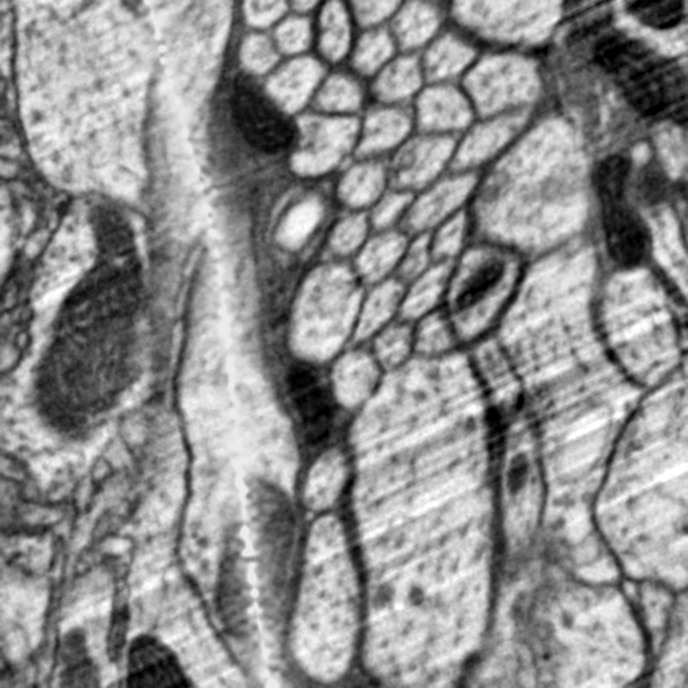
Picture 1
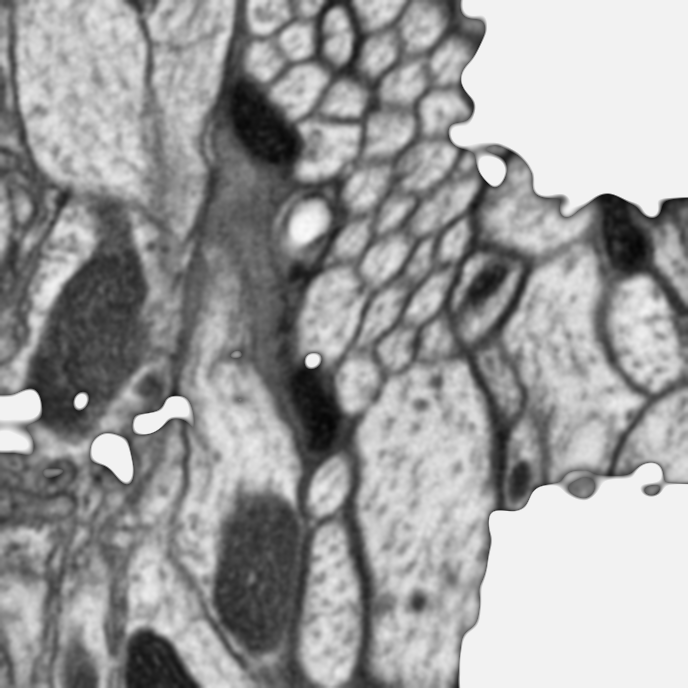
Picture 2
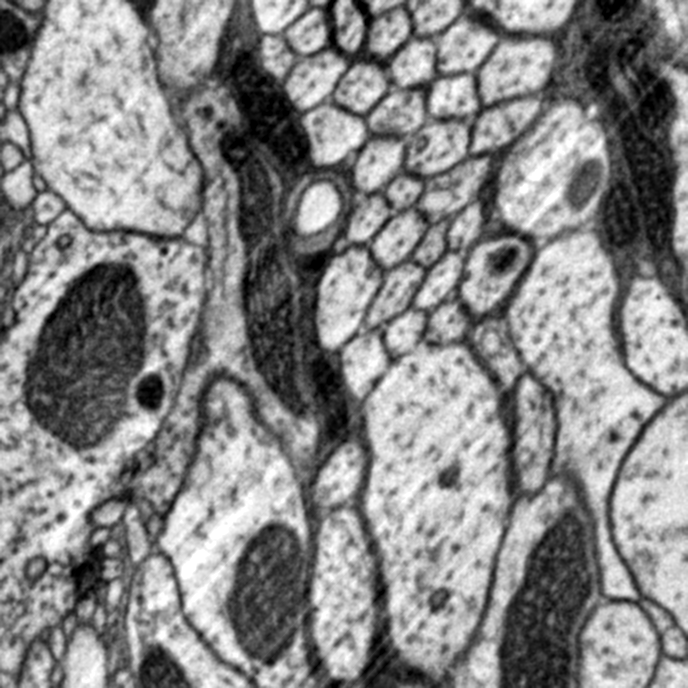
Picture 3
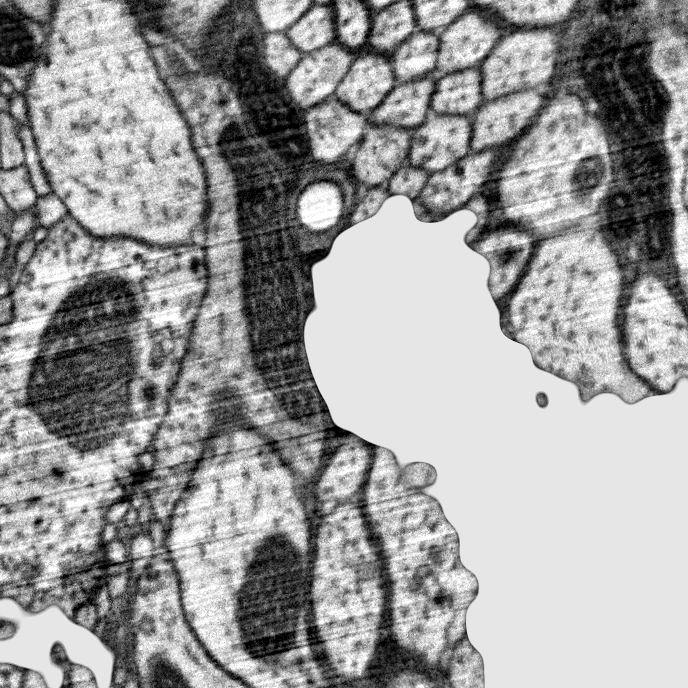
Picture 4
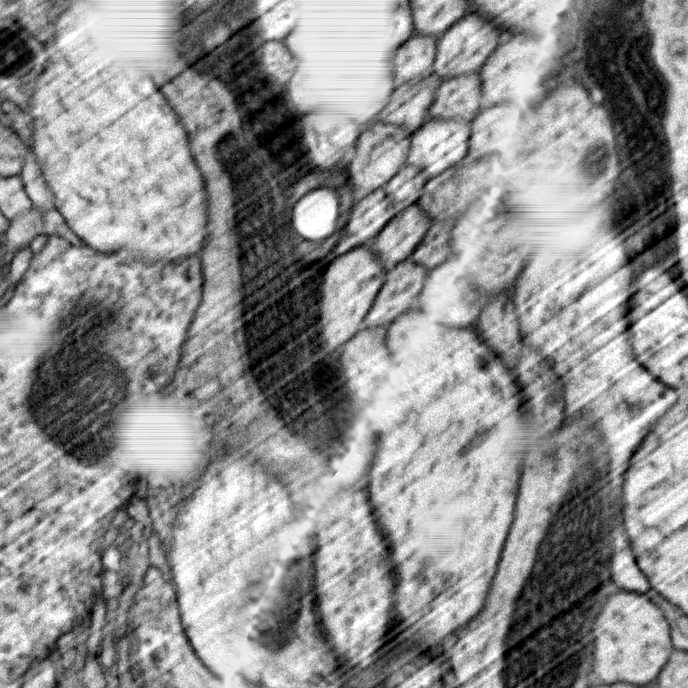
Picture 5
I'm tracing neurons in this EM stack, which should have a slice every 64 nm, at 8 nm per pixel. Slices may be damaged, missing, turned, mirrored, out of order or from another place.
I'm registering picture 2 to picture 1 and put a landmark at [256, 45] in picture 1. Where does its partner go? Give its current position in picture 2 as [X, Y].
[258, 54]

